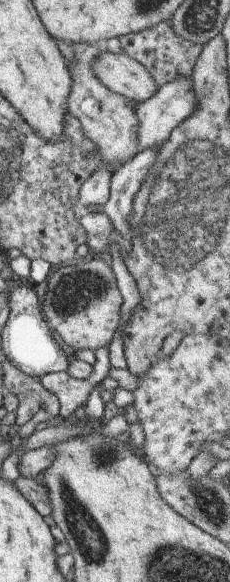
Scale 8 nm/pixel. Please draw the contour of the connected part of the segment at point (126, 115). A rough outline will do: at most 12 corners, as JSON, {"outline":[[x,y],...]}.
{"outline":[[72,44],[67,113],[102,158],[136,151],[135,107],[90,70],[101,44]]}

